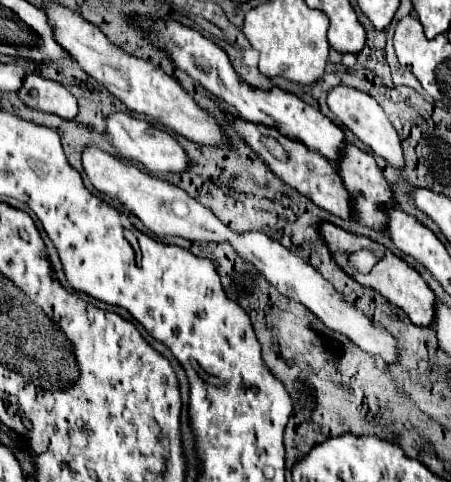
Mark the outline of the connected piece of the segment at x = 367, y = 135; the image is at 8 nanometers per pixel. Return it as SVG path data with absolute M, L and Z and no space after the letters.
M336 86L330 90L328 98L326 98L328 108L334 112L334 116L338 118L338 122L342 126L346 126L348 130L352 130L356 134L356 138L360 138L366 146L370 146L378 156L386 158L392 166L402 168L404 164L404 156L402 156L402 146L400 146L400 138L394 130L394 126L390 124L390 120L386 118L386 114L382 112L382 108L378 106L378 102L374 98L370 98L368 94L356 90L356 88L348 88L348 86Z

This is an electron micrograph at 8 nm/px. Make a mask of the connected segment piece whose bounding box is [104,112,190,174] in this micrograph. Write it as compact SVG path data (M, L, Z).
M120 112L104 116L104 126L106 126L108 140L120 152L120 156L144 164L154 174L160 174L160 172L182 172L182 170L186 170L188 160L190 160L188 154L178 144L178 140L172 138L170 134L166 134L164 130L152 128L150 124L146 124L142 120L136 120L132 116L120 114Z

